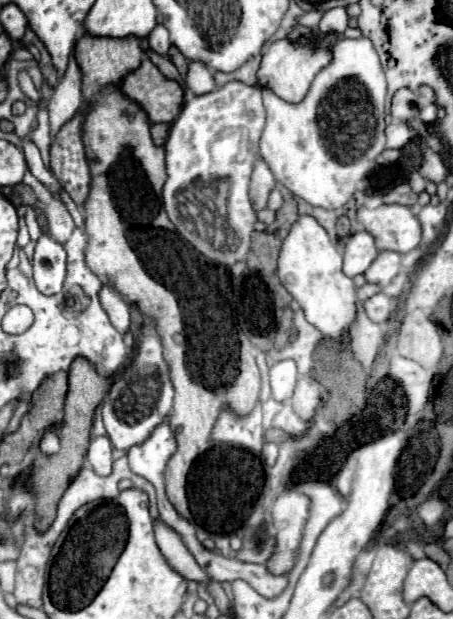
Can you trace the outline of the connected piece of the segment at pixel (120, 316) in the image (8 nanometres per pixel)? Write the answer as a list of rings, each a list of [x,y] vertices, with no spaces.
[[[103,284],[99,290],[99,300],[101,300],[101,306],[107,312],[111,324],[119,332],[127,332],[131,320],[129,320],[129,304],[123,300],[123,296],[115,288]]]

